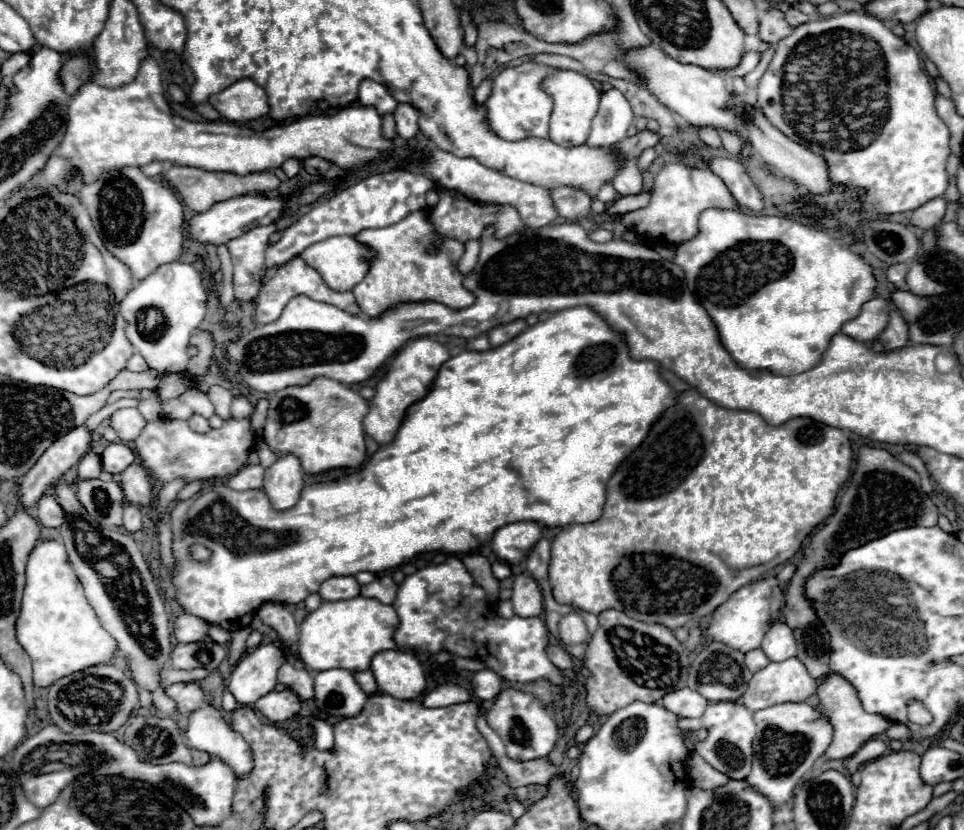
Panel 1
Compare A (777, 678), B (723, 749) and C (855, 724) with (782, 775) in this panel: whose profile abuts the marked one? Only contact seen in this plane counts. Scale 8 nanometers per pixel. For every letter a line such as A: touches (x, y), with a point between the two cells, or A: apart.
A: touches (782, 703)
B: touches (752, 746)
C: touches (832, 727)

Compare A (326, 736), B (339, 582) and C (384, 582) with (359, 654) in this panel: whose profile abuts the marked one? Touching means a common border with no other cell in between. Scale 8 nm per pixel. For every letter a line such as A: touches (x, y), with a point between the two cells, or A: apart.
A: apart
B: touches (340, 599)
C: touches (376, 599)

